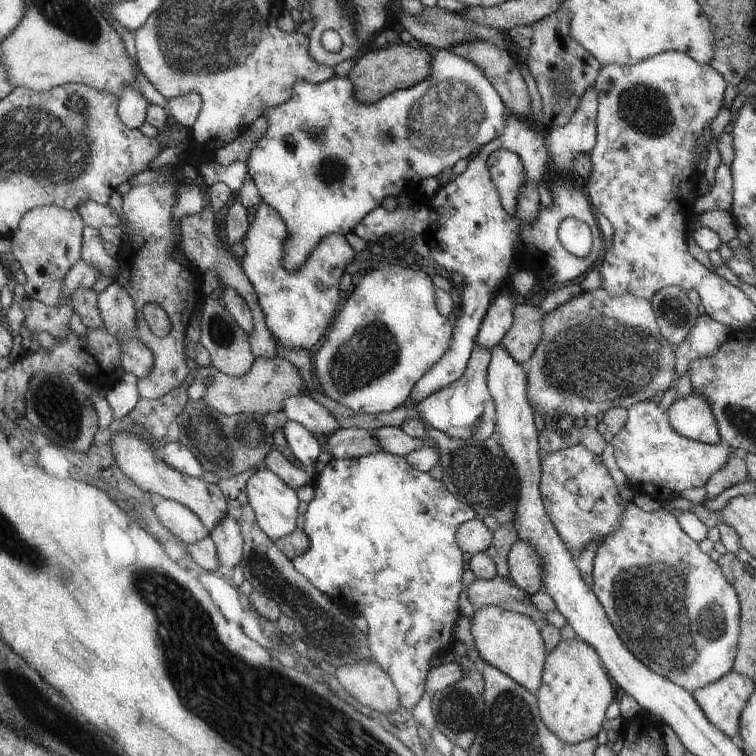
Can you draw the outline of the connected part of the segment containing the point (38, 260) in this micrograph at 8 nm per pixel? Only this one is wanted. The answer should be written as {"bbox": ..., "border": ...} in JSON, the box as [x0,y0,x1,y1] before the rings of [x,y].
{"bbox":[11,205,85,307],"border":[[[54,205],[34,206],[22,216],[11,238],[11,250],[26,273],[26,298],[38,300],[46,306],[58,307],[66,296],[62,290],[65,275],[81,260],[85,222],[76,209],[66,210]]]}

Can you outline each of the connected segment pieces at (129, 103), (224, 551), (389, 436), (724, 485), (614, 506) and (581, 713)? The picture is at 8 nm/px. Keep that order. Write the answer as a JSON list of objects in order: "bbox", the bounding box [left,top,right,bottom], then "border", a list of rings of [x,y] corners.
[{"bbox":[118,86,150,130],"border":[[[126,86],[126,90],[122,90],[119,102],[118,117],[127,128],[133,130],[146,125],[146,112],[150,103],[141,92],[134,90],[132,86]]]},{"bbox":[211,510,244,568],"border":[[[231,510],[226,514],[224,520],[214,524],[211,537],[217,544],[218,562],[220,566],[234,568],[241,562],[244,540],[238,524],[237,513]]]},{"bbox":[371,427,434,457],"border":[[[378,427],[372,429],[371,433],[378,438],[378,444],[382,451],[390,454],[405,457],[427,443],[434,445],[428,438],[428,432],[425,438],[412,438],[408,436],[400,427]]]},{"bbox":[706,450,751,501],"border":[[[734,450],[728,458],[728,462],[724,464],[724,467],[714,473],[708,484],[706,484],[706,498],[709,501],[710,498],[716,498],[719,494],[722,494],[724,490],[751,480],[748,476],[748,468],[746,466],[745,458],[738,450]]]},{"bbox":[540,444,627,552],"border":[[[577,444],[544,456],[541,468],[540,489],[545,509],[570,550],[582,552],[590,542],[603,542],[620,528],[620,516],[624,516],[627,502],[624,498],[620,500],[618,486],[601,456]]]},{"bbox":[536,639,614,744],"border":[[[562,639],[552,652],[548,652],[541,686],[536,694],[537,703],[546,726],[562,742],[578,744],[600,732],[604,714],[614,700],[614,688],[606,676],[608,674],[598,660],[597,650],[582,639]]]}]

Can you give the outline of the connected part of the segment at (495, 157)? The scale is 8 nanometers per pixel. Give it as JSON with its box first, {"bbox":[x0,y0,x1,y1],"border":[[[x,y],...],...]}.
{"bbox":[488,149,526,216],"border":[[[504,149],[494,150],[488,159],[488,168],[498,188],[502,207],[510,216],[516,216],[520,188],[526,176],[521,155]]]}

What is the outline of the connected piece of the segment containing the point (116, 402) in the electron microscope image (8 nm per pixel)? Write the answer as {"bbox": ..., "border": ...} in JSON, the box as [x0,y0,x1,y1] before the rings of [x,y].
{"bbox":[105,372,139,419],"border":[[[125,372],[110,386],[105,398],[114,410],[114,419],[124,418],[136,406],[139,398],[136,382],[138,377],[134,373]]]}

